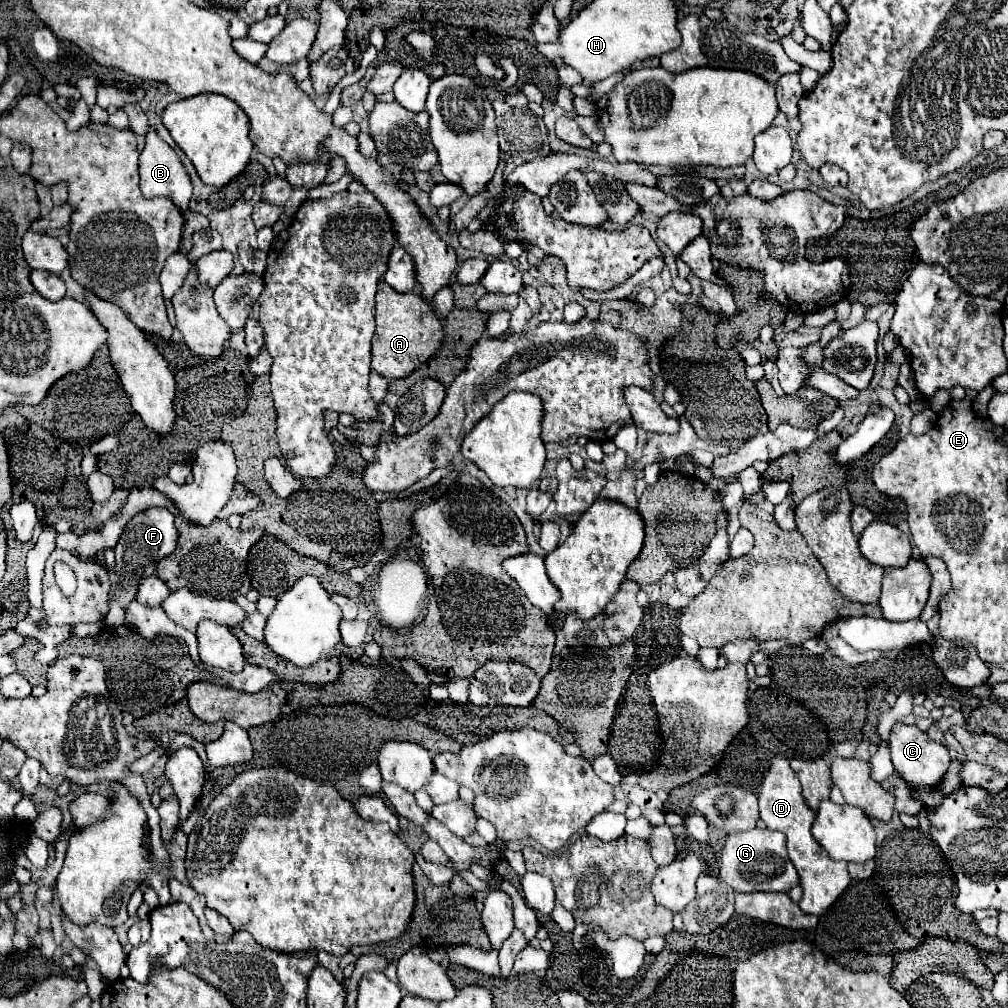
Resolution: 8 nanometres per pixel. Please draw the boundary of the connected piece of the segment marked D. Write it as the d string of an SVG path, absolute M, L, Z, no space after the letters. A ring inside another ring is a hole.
M774 757L772 767L766 773L762 785L760 785L760 819L766 823L768 829L782 831L786 835L786 849L788 857L794 863L798 875L800 875L800 887L802 887L802 899L800 909L810 915L822 915L826 909L838 899L838 895L848 887L850 873L846 861L832 861L826 851L818 845L818 841L812 837L810 827L814 823L816 813L802 801L800 797L800 785L798 777L794 777L794 771L790 769L788 761L784 757Z

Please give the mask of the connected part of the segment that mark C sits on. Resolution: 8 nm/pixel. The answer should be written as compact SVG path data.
M896 723L890 731L890 749L892 749L892 763L894 763L894 773L900 775L912 789L912 797L920 801L926 809L936 809L944 795L940 791L940 783L944 779L944 773L948 771L950 765L950 755L948 749L936 741L932 741L922 729L916 725L902 725Z

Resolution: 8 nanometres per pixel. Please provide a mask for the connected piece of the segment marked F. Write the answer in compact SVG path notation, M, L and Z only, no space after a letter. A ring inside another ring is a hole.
M150 507L138 515L134 515L128 525L124 527L124 533L120 535L120 541L116 545L116 569L110 571L110 611L104 619L106 625L122 625L124 621L124 607L134 599L138 591L138 581L144 577L144 571L148 569L148 575L156 571L156 563L170 555L176 549L178 529L174 525L176 517L164 509L164 507Z

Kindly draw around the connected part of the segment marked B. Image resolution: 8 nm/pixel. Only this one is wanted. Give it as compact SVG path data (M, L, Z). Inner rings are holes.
M154 129L148 131L146 135L146 145L140 153L140 189L144 197L170 197L182 211L188 209L188 201L192 197L192 183L190 177L182 165L182 161L178 159L178 155L172 151L172 147L168 143L164 143Z

